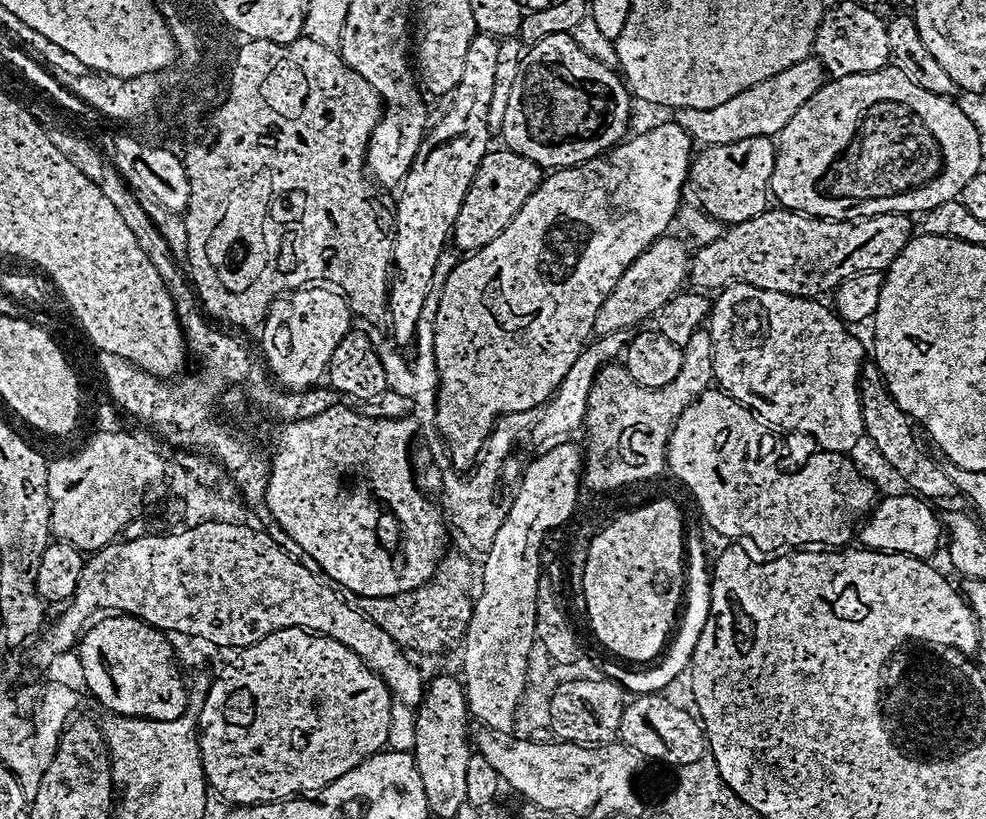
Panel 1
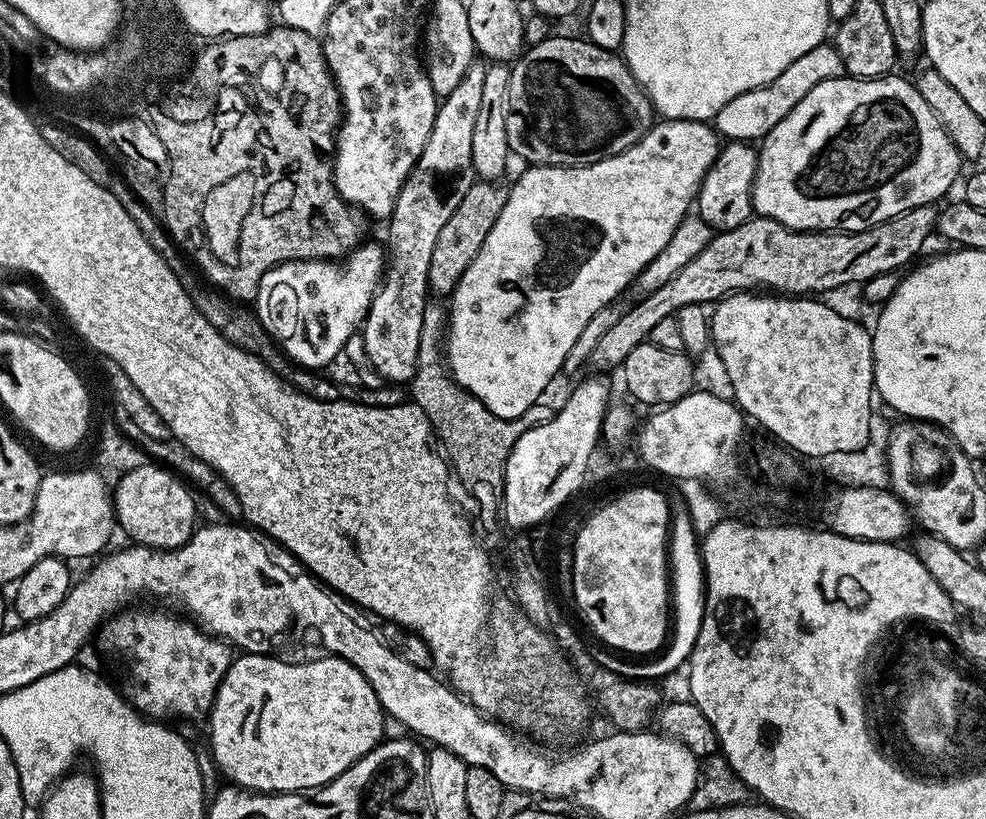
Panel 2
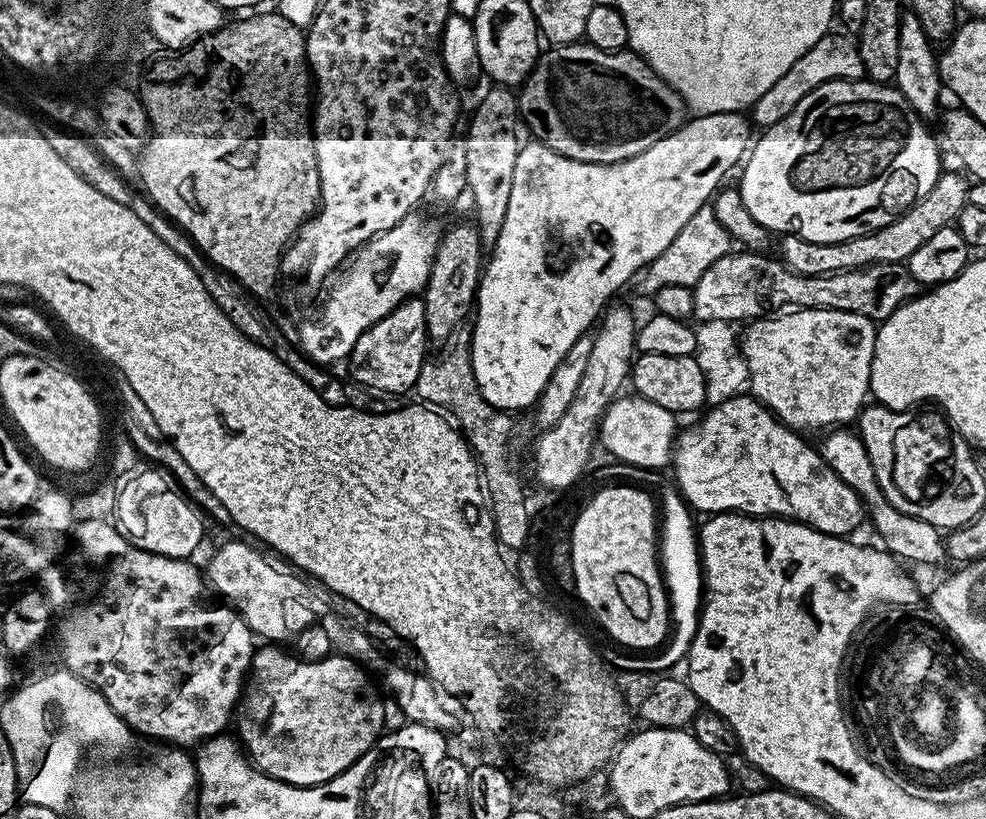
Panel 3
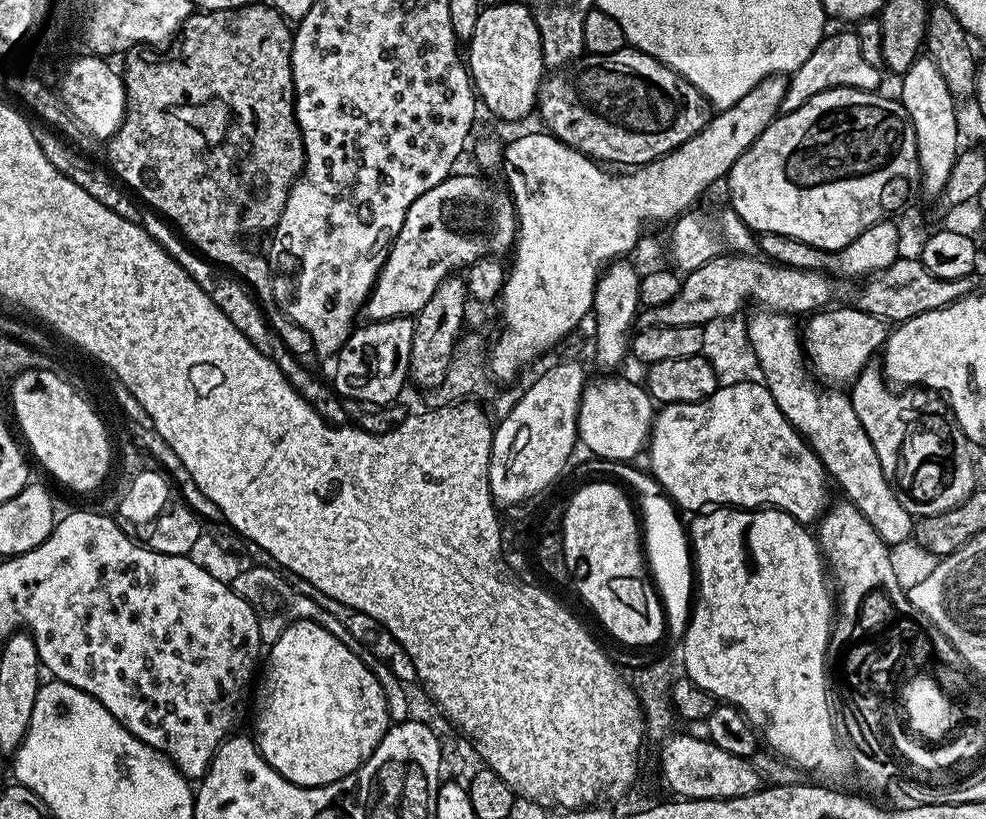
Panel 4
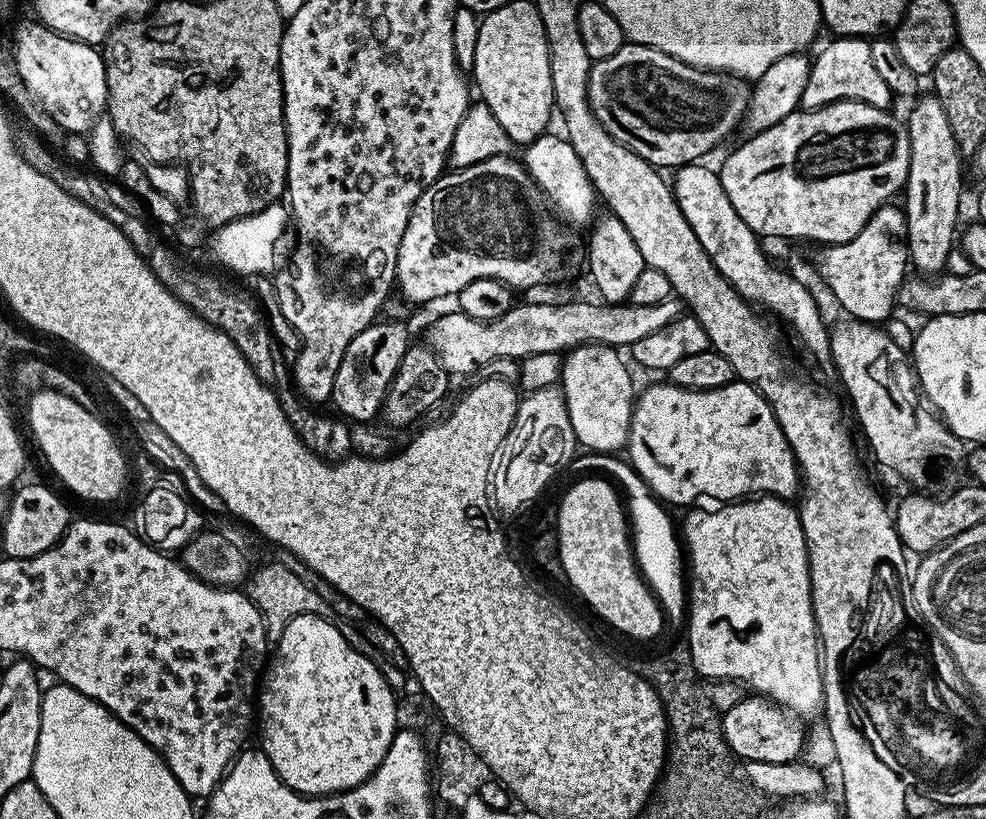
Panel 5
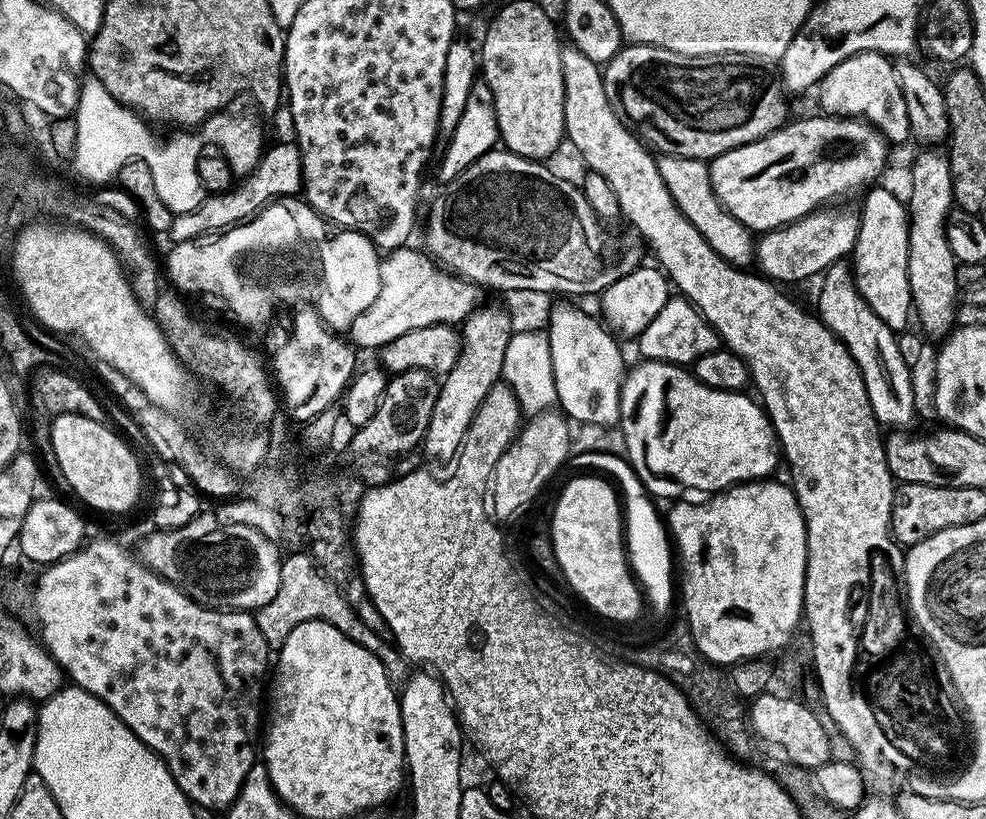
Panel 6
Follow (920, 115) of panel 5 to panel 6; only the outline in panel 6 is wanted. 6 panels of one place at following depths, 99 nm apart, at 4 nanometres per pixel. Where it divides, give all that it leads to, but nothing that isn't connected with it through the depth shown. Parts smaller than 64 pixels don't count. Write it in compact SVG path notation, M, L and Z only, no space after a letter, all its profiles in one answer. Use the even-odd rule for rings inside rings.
M920 150L916 161L912 164L912 197L907 197L908 209L908 277L910 278L910 294L912 295L912 307L915 319L920 319L919 331L925 337L947 337L952 331L956 320L956 269L958 261L950 250L948 241L948 218L954 208L952 199L952 179L950 178L950 166L948 157L940 150Z

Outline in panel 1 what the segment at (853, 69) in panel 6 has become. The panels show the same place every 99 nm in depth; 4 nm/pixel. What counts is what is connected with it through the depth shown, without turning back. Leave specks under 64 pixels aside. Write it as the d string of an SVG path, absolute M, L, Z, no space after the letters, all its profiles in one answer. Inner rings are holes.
M809 54L806 59L794 62L794 66L786 66L786 70L778 70L778 74L734 94L734 98L718 102L718 106L710 106L706 110L679 108L675 111L674 120L700 146L742 142L742 138L759 136L775 138L780 135L782 126L786 126L786 122L798 114L800 107L810 102L814 94L818 94L825 82L826 73L822 62Z

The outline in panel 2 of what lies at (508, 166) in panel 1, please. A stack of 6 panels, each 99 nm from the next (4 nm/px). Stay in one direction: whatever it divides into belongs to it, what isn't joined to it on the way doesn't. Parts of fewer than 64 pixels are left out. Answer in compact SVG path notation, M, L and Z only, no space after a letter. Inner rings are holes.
M477 179L470 186L470 190L466 190L466 198L458 202L458 210L450 214L450 222L446 222L446 226L442 226L438 233L438 242L434 242L434 255L430 258L428 275L428 287L437 297L451 297L462 274L466 274L466 266L470 266L478 250L482 250L486 234L494 230L494 222L498 222L498 214L502 214L502 208L506 206L508 198L507 191L499 186L499 183L490 180Z

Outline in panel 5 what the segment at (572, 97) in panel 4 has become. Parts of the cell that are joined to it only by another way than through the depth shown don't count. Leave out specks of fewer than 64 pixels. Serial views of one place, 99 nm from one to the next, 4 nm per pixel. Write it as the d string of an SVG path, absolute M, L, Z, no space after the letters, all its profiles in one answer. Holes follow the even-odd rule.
M625 42L618 54L595 61L588 75L588 101L600 125L622 146L638 154L657 170L675 170L703 161L704 155L711 148L718 147L731 134L735 124L741 123L749 95L747 79L696 68L657 48L631 42Z

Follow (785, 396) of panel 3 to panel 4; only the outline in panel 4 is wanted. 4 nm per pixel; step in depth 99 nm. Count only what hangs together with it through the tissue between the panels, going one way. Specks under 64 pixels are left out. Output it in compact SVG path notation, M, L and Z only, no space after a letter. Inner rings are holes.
M855 306L834 309L813 313L807 319L809 322L804 326L802 338L813 371L817 371L827 383L846 384L854 380L862 368L873 359L872 354L883 347L890 330L885 321L866 314Z

